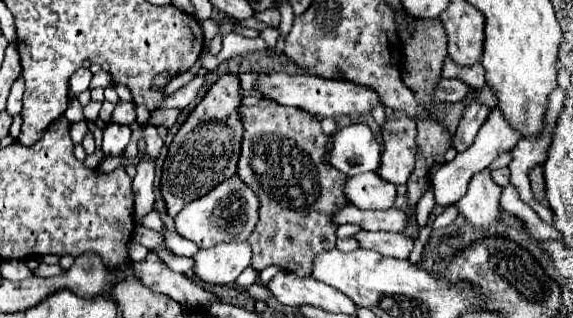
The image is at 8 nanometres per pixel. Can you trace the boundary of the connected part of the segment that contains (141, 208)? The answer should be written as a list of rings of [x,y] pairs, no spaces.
[[[143,152],[137,164],[137,176],[133,178],[133,194],[135,194],[135,220],[141,220],[145,214],[153,210],[155,194],[153,194],[153,160]]]

